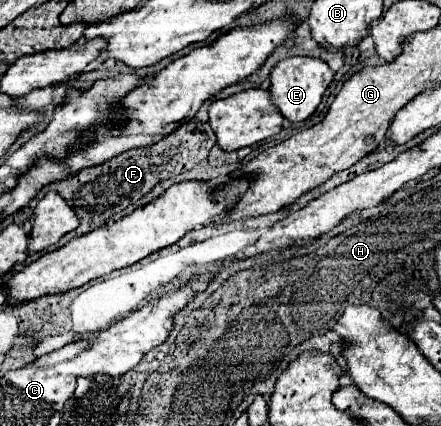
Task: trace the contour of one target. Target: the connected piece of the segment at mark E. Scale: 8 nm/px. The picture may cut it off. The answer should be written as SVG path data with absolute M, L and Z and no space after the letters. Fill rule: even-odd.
M293 56L281 60L273 70L271 70L271 98L275 108L283 118L289 122L301 122L307 120L319 106L323 92L329 88L333 82L333 70L319 58L309 58L309 56Z

